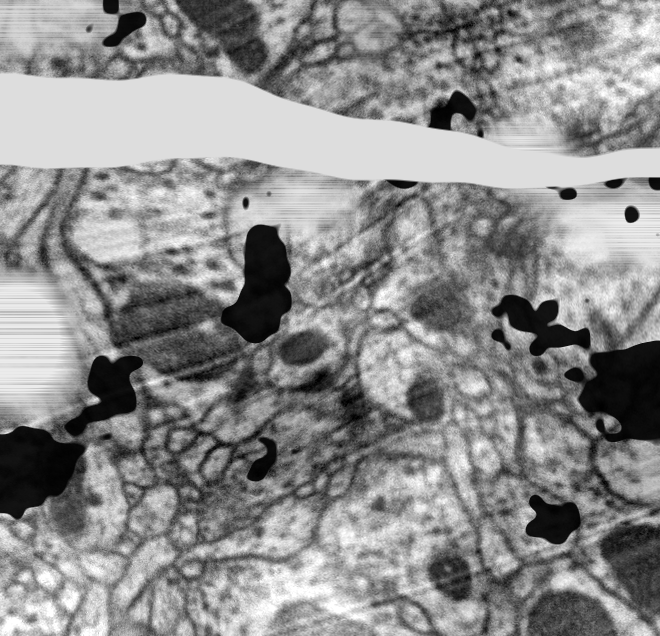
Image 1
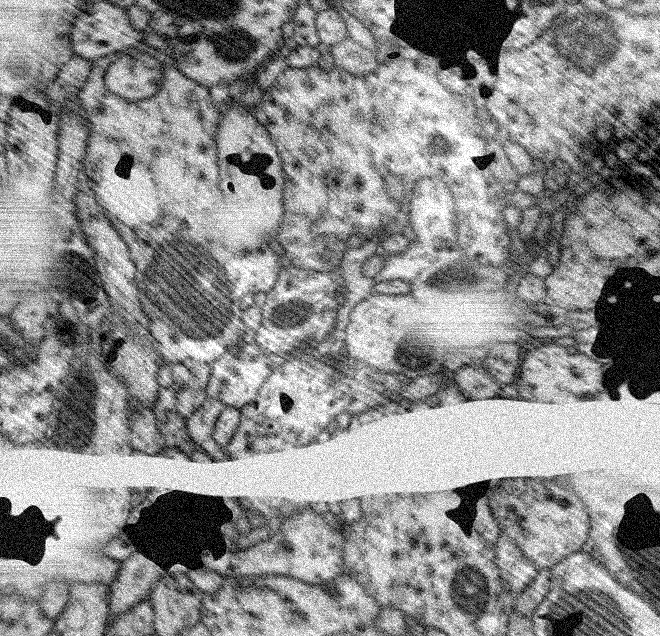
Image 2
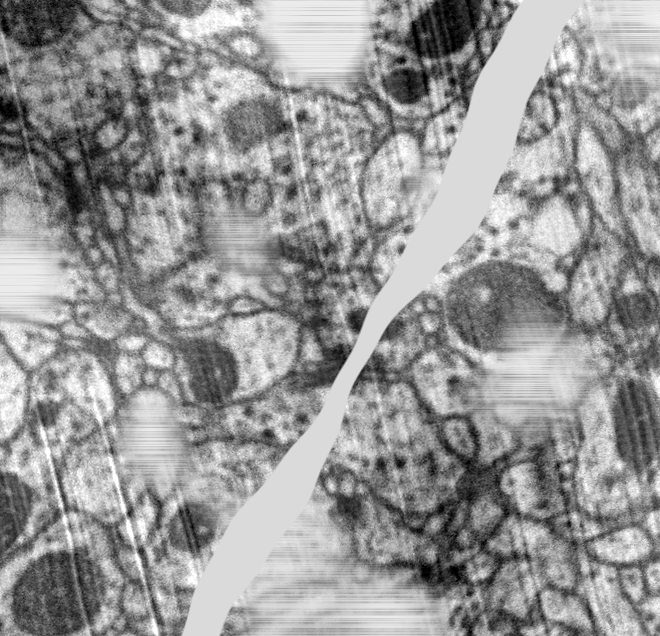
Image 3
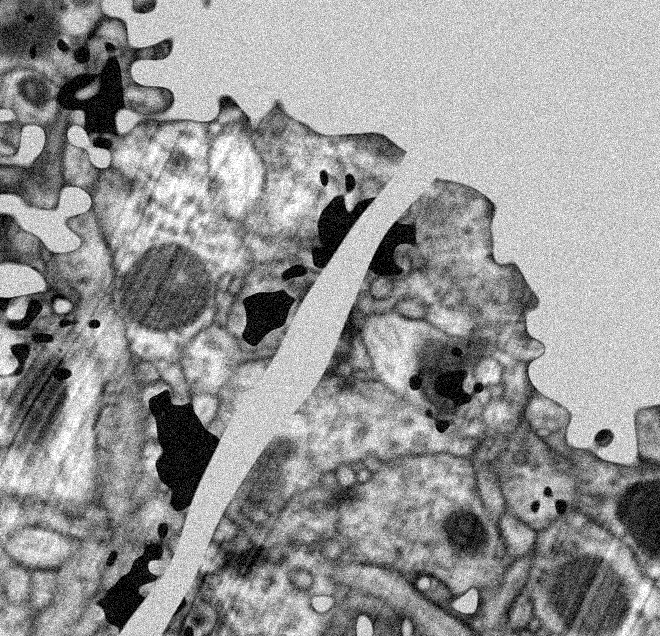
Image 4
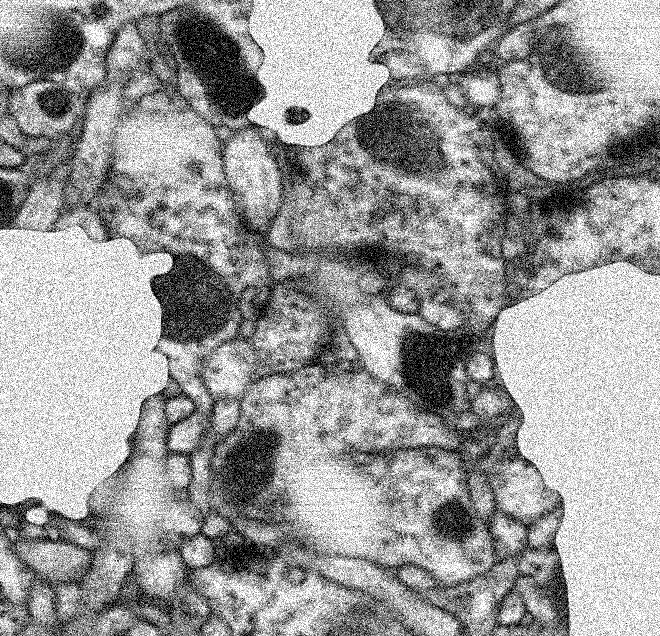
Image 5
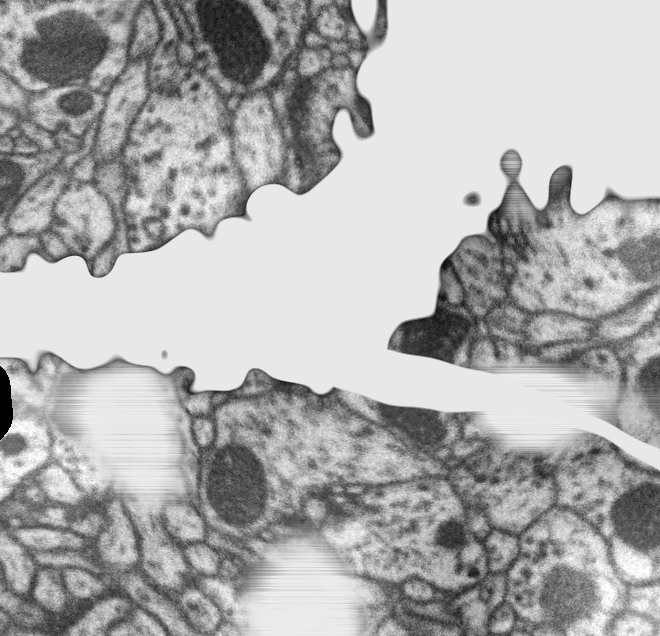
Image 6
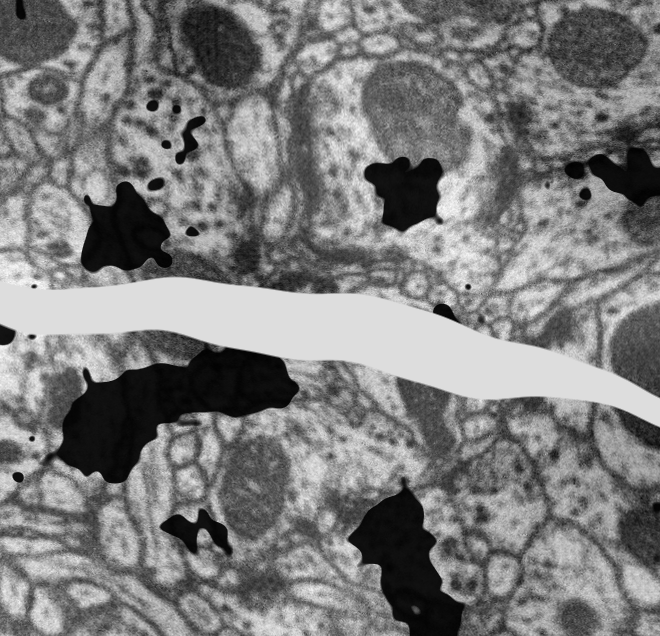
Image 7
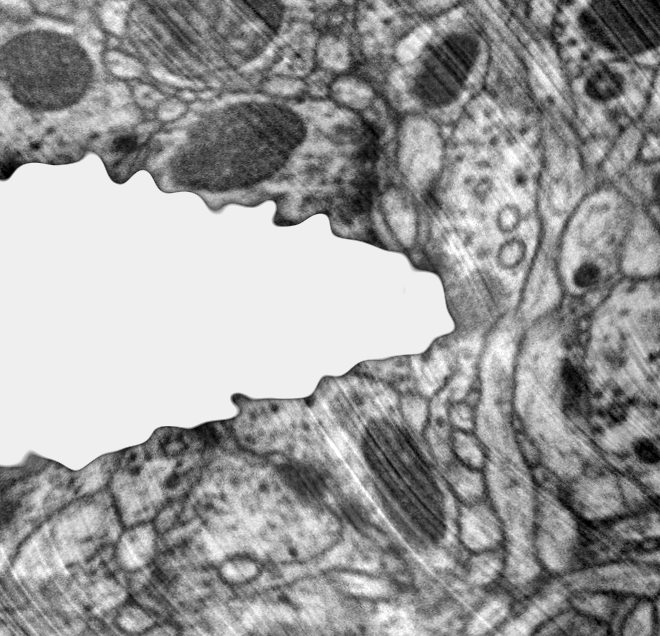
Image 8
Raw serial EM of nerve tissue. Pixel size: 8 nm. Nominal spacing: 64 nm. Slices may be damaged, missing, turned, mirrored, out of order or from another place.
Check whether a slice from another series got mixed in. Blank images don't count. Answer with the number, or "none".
none

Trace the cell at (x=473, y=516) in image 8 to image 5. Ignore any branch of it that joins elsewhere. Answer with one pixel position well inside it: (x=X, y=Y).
(x=177, y=520)

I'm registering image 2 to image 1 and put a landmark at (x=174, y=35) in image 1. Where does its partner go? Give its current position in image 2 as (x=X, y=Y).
(x=143, y=27)

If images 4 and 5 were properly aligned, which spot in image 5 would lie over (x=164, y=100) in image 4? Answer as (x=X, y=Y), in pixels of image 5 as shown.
(x=176, y=107)

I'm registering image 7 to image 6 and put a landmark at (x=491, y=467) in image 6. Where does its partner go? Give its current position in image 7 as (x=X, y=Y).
(x=489, y=475)

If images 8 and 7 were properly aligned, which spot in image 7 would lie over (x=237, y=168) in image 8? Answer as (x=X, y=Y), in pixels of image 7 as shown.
(x=419, y=149)

